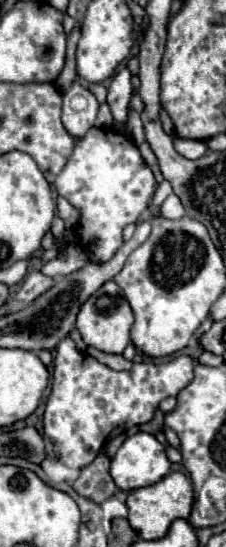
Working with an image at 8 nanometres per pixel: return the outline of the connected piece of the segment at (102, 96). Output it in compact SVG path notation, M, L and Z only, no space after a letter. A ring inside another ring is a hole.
M76 80L78 84L82 84L82 86L86 86L94 96L96 96L96 100L100 102L100 104L104 104L106 102L106 86L104 84L90 84L90 82L86 82L86 80Z

